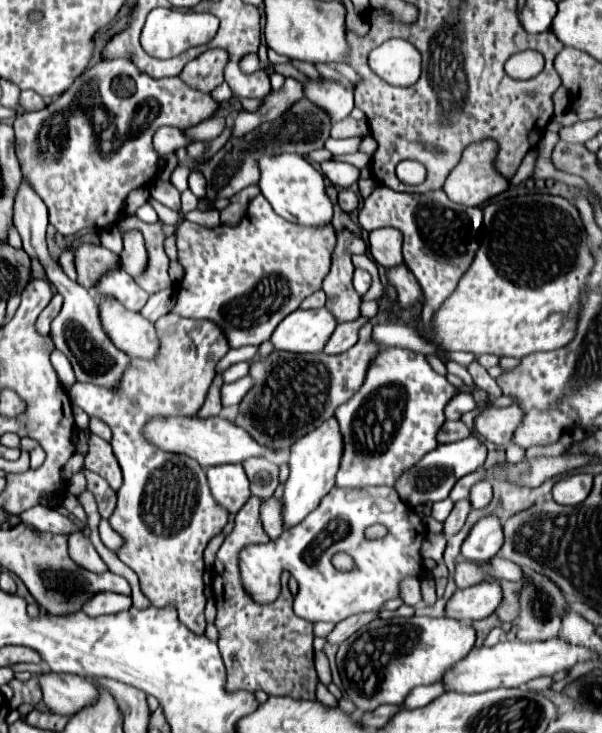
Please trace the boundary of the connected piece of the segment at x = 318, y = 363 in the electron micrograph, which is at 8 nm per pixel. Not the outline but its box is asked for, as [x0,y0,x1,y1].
[234,322,378,448]

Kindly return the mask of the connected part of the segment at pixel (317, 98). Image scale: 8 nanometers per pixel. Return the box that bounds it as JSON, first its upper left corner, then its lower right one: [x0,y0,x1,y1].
[304,80,354,124]

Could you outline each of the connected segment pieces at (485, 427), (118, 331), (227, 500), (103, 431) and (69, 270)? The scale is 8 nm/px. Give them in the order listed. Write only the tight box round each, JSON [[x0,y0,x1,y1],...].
[[476,406,522,448],[100,298,160,360],[208,464,250,514],[90,418,112,440],[58,250,76,280]]

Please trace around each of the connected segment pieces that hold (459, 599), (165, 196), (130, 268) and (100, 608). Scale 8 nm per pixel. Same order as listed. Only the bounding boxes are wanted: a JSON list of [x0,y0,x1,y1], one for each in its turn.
[[446,580,500,620],[150,180,181,211],[120,230,148,276],[84,592,132,616]]

